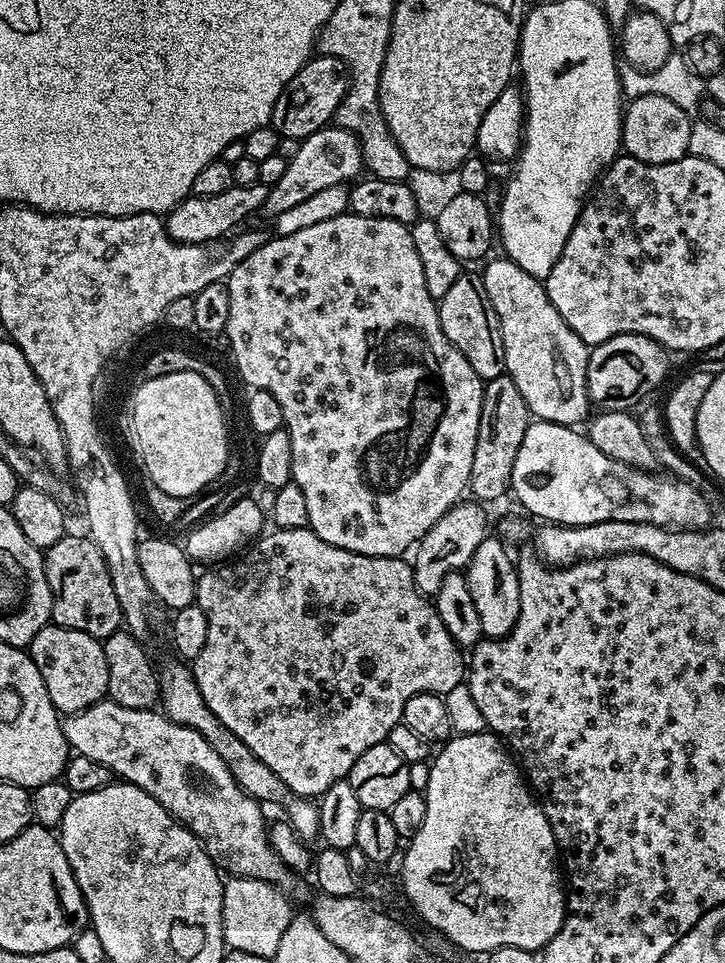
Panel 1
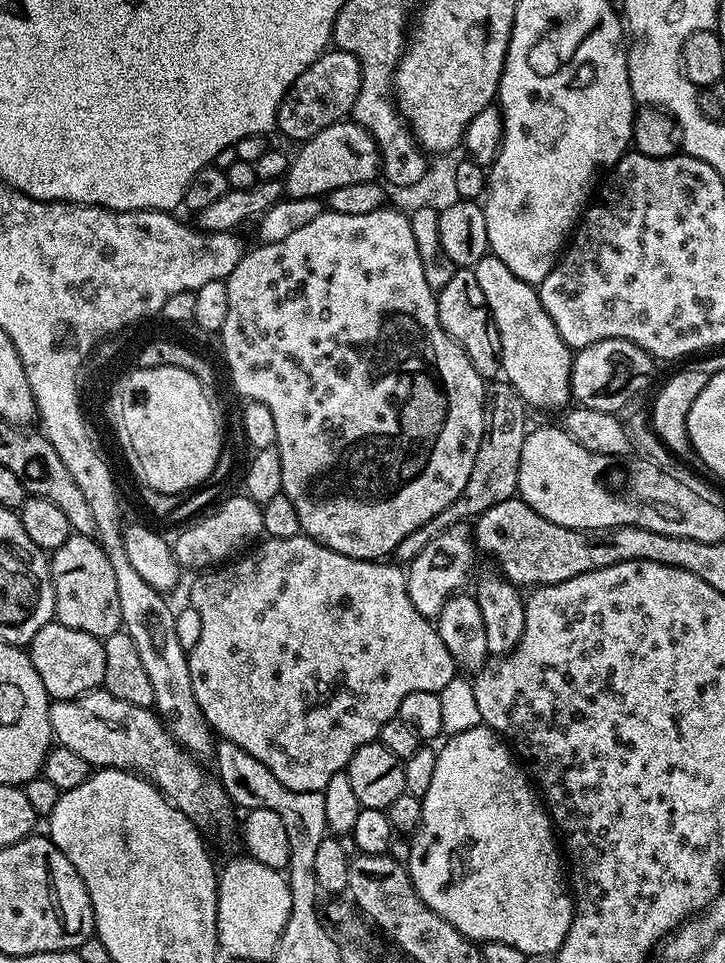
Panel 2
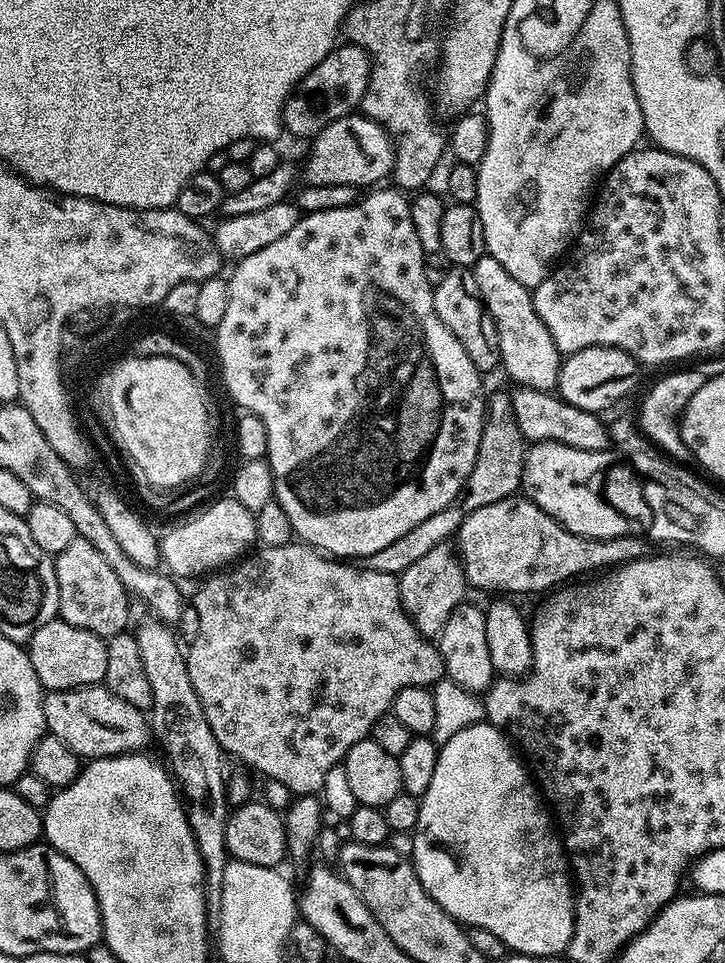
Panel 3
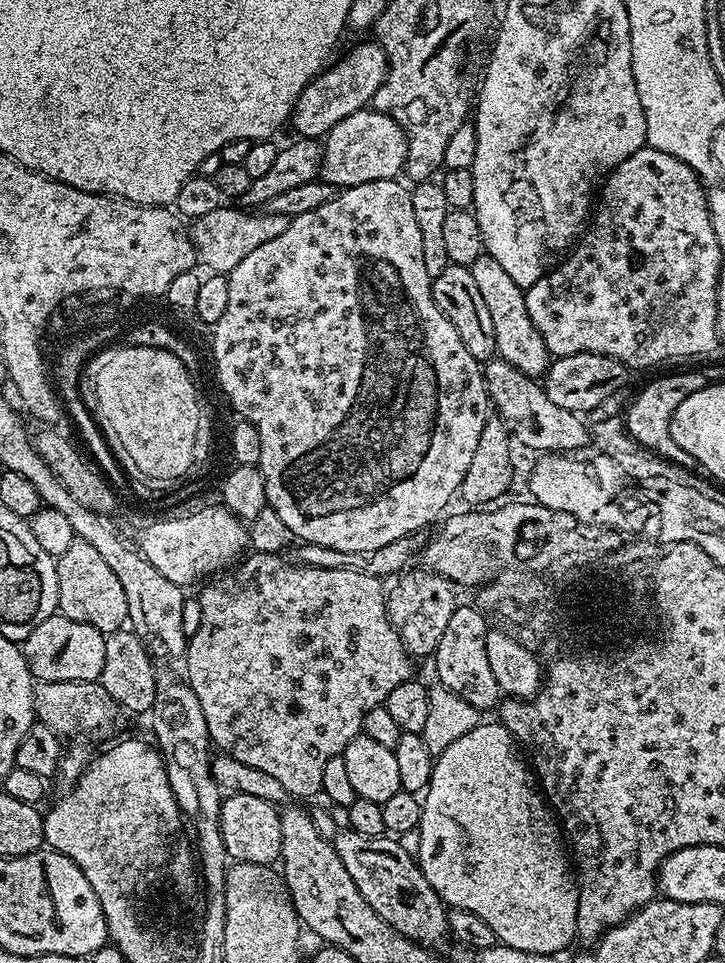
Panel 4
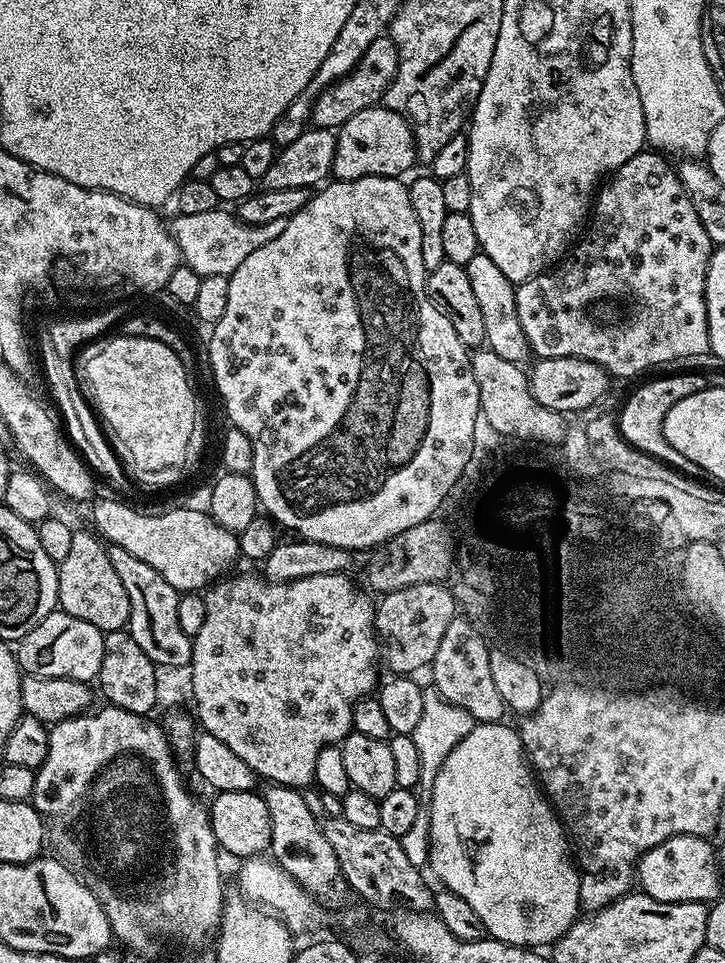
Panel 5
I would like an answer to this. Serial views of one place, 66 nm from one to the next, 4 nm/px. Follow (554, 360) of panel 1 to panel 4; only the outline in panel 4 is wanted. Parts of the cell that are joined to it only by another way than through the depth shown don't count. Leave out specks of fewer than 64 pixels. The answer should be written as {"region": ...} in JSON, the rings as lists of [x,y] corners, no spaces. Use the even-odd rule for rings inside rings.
{"region":[[[490,255],[479,256],[470,267],[474,282],[478,285],[482,298],[486,298],[490,318],[494,321],[494,338],[499,359],[522,370],[522,374],[533,378],[543,377],[548,371],[550,353],[546,342],[542,342],[542,334],[538,334],[534,322],[530,322],[530,314],[524,301],[525,289],[518,287],[514,278],[510,278],[510,274],[506,274],[506,270],[502,270],[502,266],[498,266],[498,262],[494,262]]]}

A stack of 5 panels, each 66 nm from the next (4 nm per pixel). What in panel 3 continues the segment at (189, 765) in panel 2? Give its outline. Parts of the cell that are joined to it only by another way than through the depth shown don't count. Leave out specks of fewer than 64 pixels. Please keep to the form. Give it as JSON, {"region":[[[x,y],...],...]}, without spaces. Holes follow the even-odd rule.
{"region":[[[103,686],[48,692],[44,697],[44,726],[70,751],[88,760],[139,752],[150,740],[149,717],[141,709],[130,706],[130,702],[122,702],[122,698]]]}

